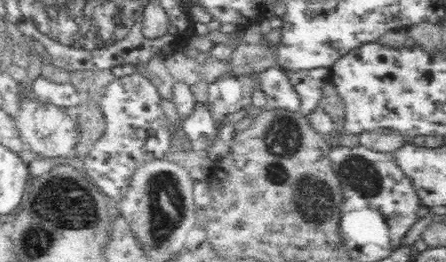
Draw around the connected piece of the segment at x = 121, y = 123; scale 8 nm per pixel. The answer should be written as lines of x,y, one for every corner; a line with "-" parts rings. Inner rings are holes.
140,73
120,77
101,98
100,110
106,115
108,126
84,159
86,173
113,202
126,195
136,171
148,161
163,159
172,151
169,120
162,109
158,88

